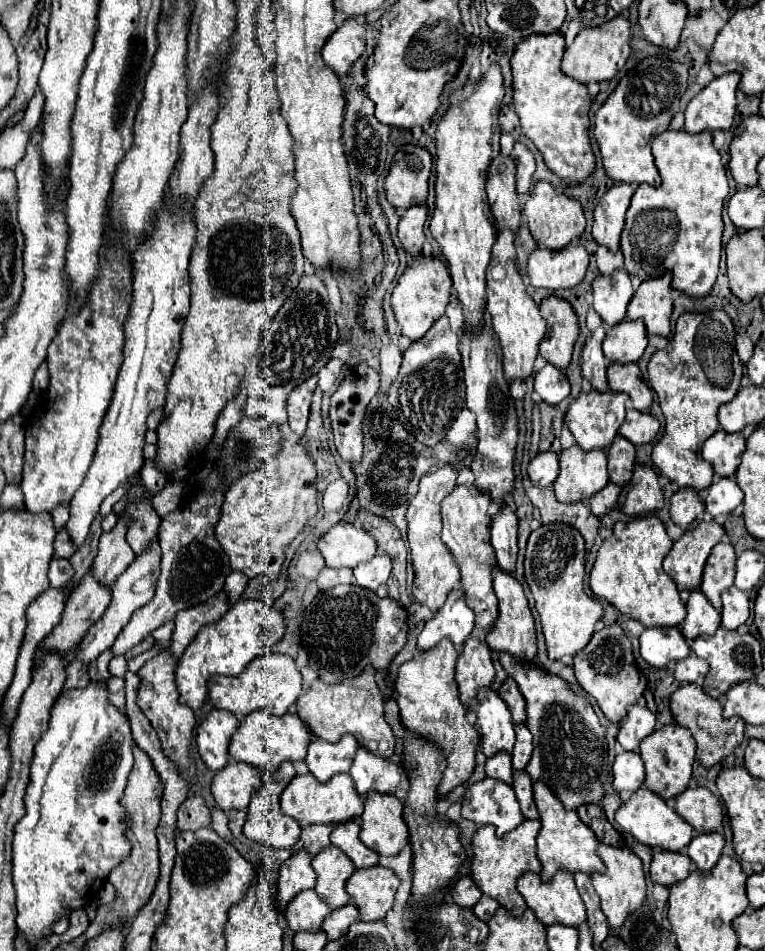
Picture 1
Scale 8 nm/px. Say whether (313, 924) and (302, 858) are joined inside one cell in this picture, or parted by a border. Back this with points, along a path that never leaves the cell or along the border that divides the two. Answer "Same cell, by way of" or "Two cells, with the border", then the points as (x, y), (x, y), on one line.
Two cells, with the border (282, 914), (292, 897), (297, 896), (298, 893), (306, 889), (314, 888)

